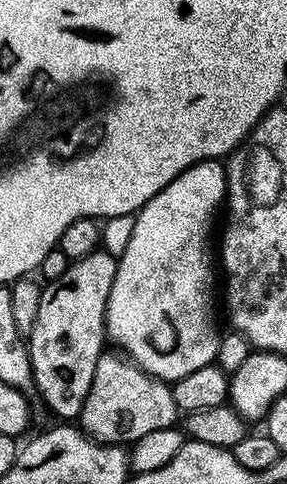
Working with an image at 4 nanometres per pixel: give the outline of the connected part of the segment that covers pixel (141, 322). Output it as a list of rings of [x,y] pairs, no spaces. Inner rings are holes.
[[[221,160],[198,161],[192,167],[188,167],[168,187],[164,187],[148,203],[144,203],[133,218],[134,226],[130,229],[130,238],[122,249],[122,255],[117,258],[118,270],[115,273],[115,282],[112,283],[111,293],[108,295],[106,309],[105,336],[115,341],[117,348],[125,356],[131,358],[134,364],[139,365],[146,373],[151,373],[167,383],[173,383],[185,376],[190,376],[205,365],[215,364],[218,355],[219,330],[214,330],[214,297],[210,292],[214,289],[214,273],[216,277],[216,261],[210,258],[210,228],[214,225],[214,212],[219,212],[220,206],[226,200],[226,171]]]

